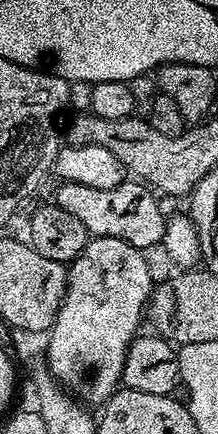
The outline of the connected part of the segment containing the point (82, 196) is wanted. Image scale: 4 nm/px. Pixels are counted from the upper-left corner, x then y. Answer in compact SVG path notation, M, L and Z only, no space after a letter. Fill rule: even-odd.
M129 178L125 183L115 186L115 190L95 190L95 186L68 182L60 186L62 188L55 196L55 203L67 210L67 214L79 218L79 222L87 226L90 237L119 238L142 250L150 250L155 246L157 248L162 243L167 216L166 213L161 213L161 208L157 205L158 197L144 183Z

